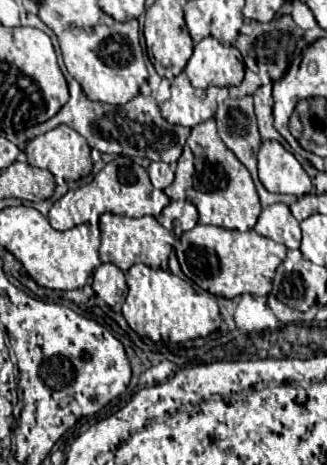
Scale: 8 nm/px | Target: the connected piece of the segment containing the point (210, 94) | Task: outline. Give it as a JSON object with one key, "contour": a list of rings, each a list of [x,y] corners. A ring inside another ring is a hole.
{"contour":[[[181,72],[179,76],[175,76],[171,80],[171,98],[161,104],[161,114],[163,114],[163,118],[169,124],[179,124],[179,126],[193,128],[193,126],[197,126],[197,124],[201,124],[201,122],[205,122],[205,120],[209,120],[209,118],[215,116],[215,110],[217,110],[217,102],[215,102],[217,92],[219,92],[217,86],[211,86],[211,88],[205,88],[205,90],[193,88],[191,82],[189,82],[189,78],[187,78],[187,74]]]}

